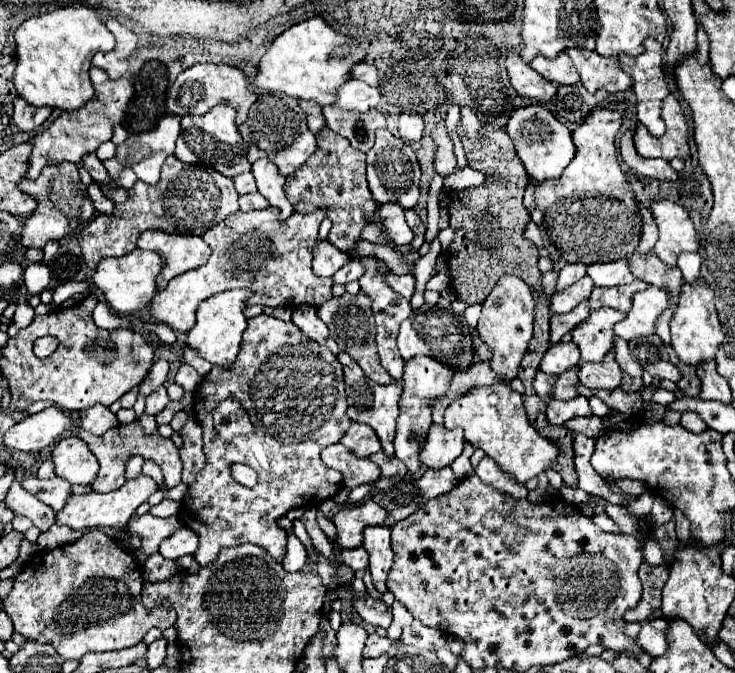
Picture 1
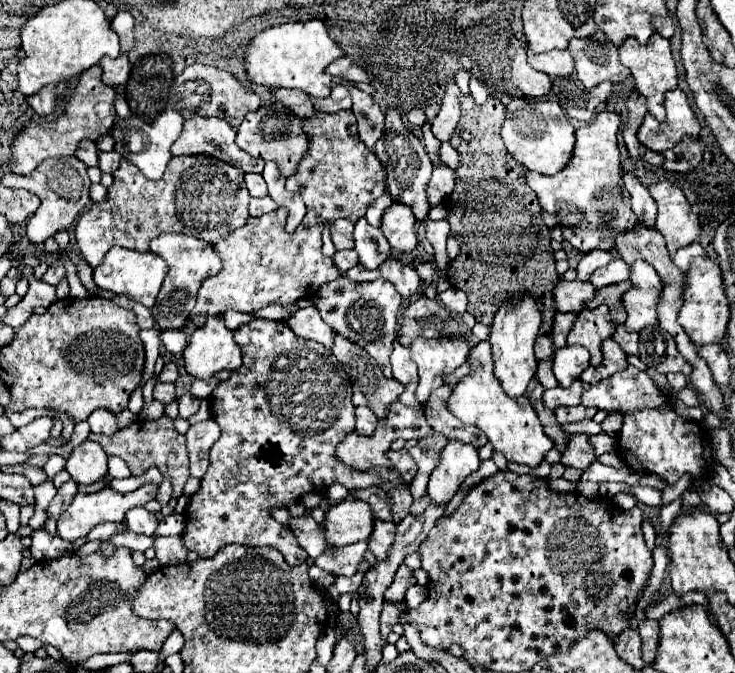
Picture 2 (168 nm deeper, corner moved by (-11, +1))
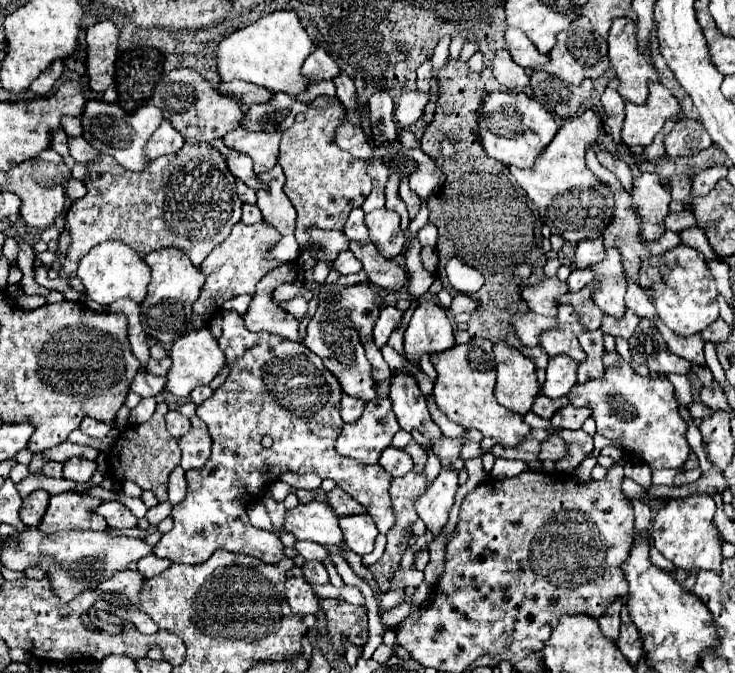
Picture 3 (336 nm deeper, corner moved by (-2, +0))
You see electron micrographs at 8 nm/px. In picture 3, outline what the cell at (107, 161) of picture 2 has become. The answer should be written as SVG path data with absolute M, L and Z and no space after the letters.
M82 136L78 138L68 138L68 148L70 148L70 156L78 162L78 164L86 164L90 160L98 158L98 150L94 150L90 146L90 142L86 142Z

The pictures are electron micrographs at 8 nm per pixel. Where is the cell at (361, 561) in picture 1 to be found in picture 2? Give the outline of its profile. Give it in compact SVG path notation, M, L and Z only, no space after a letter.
M367 541L351 543L345 547L335 549L335 555L324 553L315 559L315 565L335 575L353 577L357 573L357 567L363 561L363 555L367 551Z

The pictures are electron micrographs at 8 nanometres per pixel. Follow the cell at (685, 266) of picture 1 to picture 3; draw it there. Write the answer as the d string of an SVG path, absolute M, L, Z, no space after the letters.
M662 232L662 238L658 242L646 242L648 250L658 256L658 254L664 254L666 250L674 248L676 244L680 244L680 236L676 232Z

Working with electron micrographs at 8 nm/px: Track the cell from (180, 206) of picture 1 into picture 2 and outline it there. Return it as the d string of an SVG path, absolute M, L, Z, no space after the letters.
M205 155L173 157L167 165L163 179L159 181L149 181L133 163L123 159L121 167L113 173L113 177L115 181L107 189L109 191L107 201L95 203L89 211L85 211L79 217L79 223L75 227L77 245L93 269L103 261L107 251L115 245L143 253L143 251L149 251L149 241L153 237L159 237L161 233L183 233L183 235L191 235L191 237L197 237L201 241L215 245L217 241L225 239L233 229L241 227L249 217L247 213L249 193L243 181L243 171L229 163L217 161L213 157L205 157Z

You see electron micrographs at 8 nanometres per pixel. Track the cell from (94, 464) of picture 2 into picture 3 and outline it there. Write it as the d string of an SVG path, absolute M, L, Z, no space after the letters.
M70 458L64 464L64 478L74 482L88 482L96 470L96 462L86 458Z

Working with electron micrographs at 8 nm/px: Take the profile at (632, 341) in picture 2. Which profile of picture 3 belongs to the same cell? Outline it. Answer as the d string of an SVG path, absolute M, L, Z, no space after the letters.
M626 308L626 314L624 314L622 318L610 318L608 314L604 314L600 330L602 330L604 334L612 334L614 338L616 338L616 336L622 336L622 338L628 340L628 338L632 336L634 328L638 326L638 322L640 322L640 318L638 318L632 310Z

